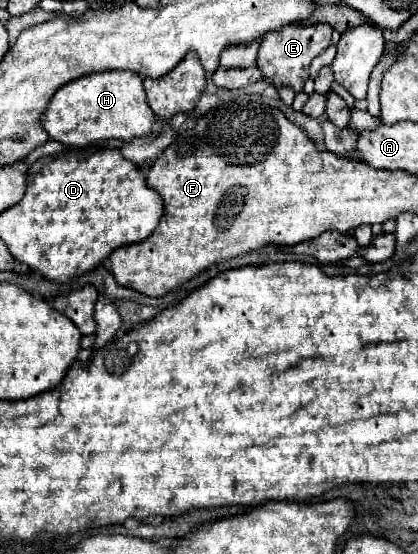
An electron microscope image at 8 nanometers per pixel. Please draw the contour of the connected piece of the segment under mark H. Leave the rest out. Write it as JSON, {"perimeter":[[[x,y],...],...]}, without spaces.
{"perimeter":[[[128,70],[112,72],[94,72],[62,86],[46,110],[40,116],[42,128],[48,132],[50,140],[56,140],[64,146],[88,146],[90,142],[120,138],[132,140],[138,136],[150,134],[154,112],[146,102],[146,92],[142,78]]]}

